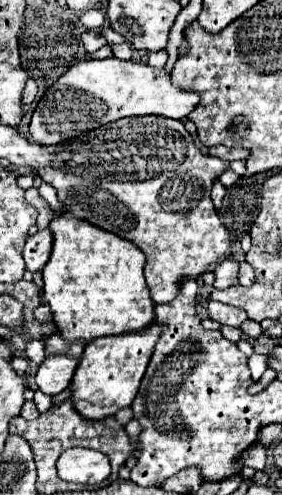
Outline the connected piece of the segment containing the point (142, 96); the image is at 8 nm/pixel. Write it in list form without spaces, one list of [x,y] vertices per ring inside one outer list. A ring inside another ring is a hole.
[[[115,57],[81,61],[45,91],[33,113],[29,133],[39,145],[55,145],[123,117],[161,115],[183,121],[199,105],[199,99],[199,93],[173,85],[171,75],[163,67],[119,61]]]

